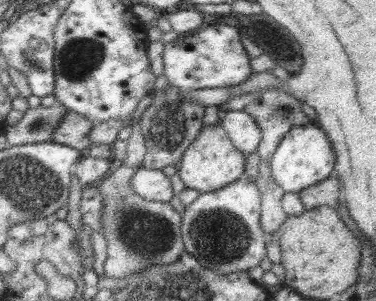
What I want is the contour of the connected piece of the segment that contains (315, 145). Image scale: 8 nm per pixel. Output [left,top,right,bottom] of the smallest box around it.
[270,122,336,193]

